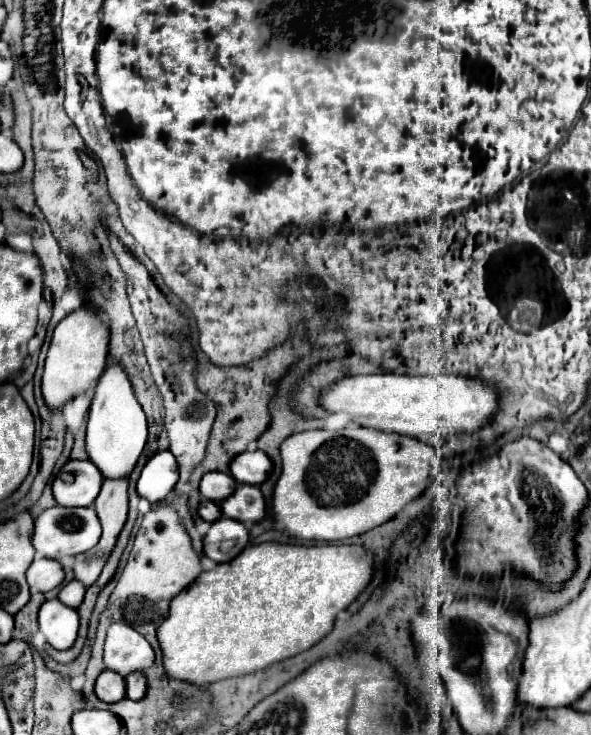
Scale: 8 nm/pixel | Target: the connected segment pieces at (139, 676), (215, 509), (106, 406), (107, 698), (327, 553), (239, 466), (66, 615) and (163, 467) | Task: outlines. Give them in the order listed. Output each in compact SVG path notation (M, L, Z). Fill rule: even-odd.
M133 672L127 676L127 698L131 700L141 700L147 692L147 682L143 672Z
M201 500L199 502L199 508L197 508L197 514L207 520L207 522L215 522L217 518L221 518L221 512L219 512L219 506L211 500Z
M109 356L107 368L99 378L95 388L91 408L89 408L89 422L87 422L87 452L89 460L101 470L105 478L119 478L129 476L137 458L143 452L147 442L147 420L133 394L133 386L125 368Z
M103 670L97 678L95 694L107 704L123 700L125 698L125 678L113 670Z
M249 544L231 562L203 572L169 604L169 618L157 628L163 668L169 678L191 684L211 684L253 674L285 658L309 650L333 628L337 612L345 610L371 580L371 556L361 546L295 546Z
M255 450L255 452L241 452L231 460L231 476L239 484L253 484L259 486L267 480L271 472L271 460L267 454Z
M57 598L47 600L39 610L39 630L53 648L67 650L77 638L79 614L75 608L65 606Z
M163 450L149 458L149 462L143 466L137 482L137 492L149 502L161 502L175 488L177 478L177 462L169 450Z

